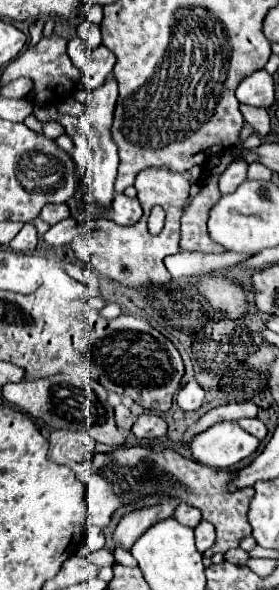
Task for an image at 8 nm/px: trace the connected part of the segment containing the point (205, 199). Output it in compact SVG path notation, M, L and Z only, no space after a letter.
M209 175L203 181L201 191L191 199L191 203L183 209L181 217L181 251L197 251L197 253L223 253L221 245L217 245L207 229L209 212L213 205L221 199L217 189L217 175Z

